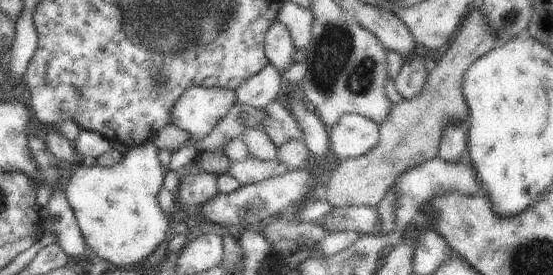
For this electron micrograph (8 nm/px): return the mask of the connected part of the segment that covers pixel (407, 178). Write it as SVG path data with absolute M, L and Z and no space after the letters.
M465 153L465 156L461 156L456 162L446 162L437 155L425 164L419 164L401 172L396 178L393 187L391 187L396 189L397 196L400 198L400 204L394 207L393 213L395 214L396 220L394 231L387 236L381 237L381 240L385 242L385 247L395 247L399 243L404 228L413 218L416 218L422 205L433 196L442 196L445 192L475 195L477 191L481 191L482 185L478 180L475 169L476 167L473 167L473 162L469 159L469 155Z

